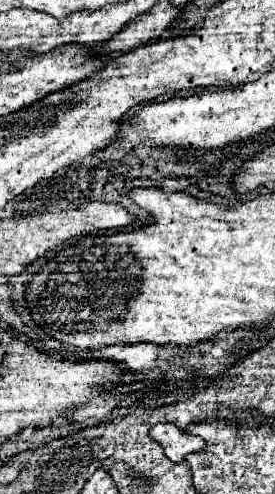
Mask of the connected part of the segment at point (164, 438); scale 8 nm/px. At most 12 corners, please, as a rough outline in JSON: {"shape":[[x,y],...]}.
{"shape":[[155,424],[149,436],[167,458],[183,464],[189,452],[205,446],[203,438],[171,424]]}

